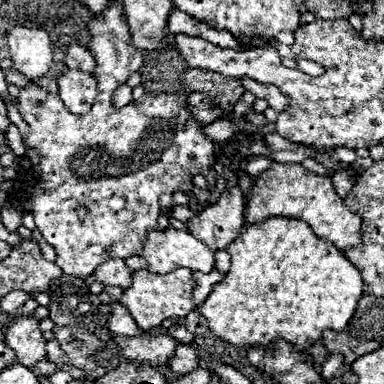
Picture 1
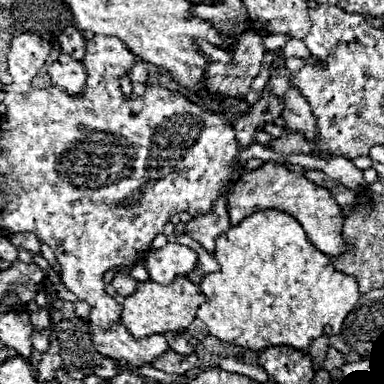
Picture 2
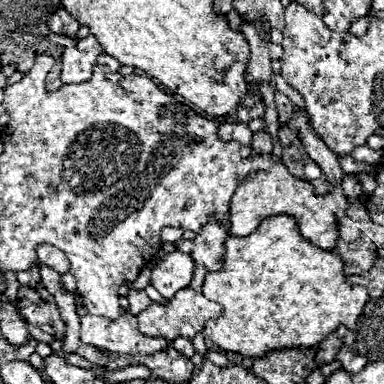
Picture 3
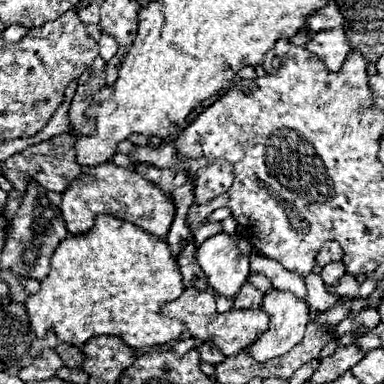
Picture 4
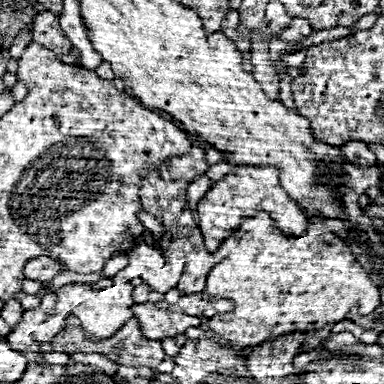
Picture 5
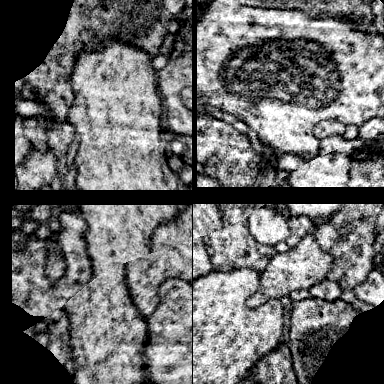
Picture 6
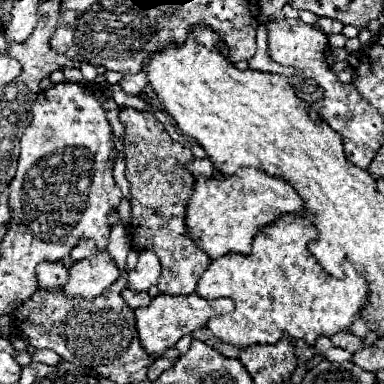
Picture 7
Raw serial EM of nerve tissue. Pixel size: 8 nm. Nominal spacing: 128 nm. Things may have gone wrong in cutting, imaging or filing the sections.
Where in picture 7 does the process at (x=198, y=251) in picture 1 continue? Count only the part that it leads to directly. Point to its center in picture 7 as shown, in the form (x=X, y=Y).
(x=147, y=274)

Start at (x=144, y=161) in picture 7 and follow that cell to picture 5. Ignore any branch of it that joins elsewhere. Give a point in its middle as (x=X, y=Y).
(x=165, y=195)

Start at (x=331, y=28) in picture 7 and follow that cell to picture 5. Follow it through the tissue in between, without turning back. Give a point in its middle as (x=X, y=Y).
(x=298, y=29)

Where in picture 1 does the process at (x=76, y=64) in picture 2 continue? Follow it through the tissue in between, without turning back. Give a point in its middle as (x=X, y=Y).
(x=77, y=90)

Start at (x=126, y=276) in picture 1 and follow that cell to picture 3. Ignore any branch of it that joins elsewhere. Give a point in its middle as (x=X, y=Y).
(x=138, y=299)

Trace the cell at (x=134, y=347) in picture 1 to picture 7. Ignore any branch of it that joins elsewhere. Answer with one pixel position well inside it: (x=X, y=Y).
(x=88, y=280)

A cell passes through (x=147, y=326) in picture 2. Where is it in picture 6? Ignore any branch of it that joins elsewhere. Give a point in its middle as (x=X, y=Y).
(x=306, y=266)

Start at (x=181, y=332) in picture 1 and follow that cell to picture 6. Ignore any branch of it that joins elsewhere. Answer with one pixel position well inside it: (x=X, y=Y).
(x=328, y=291)

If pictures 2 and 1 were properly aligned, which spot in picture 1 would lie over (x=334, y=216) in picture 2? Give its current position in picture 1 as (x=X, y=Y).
(x=331, y=211)

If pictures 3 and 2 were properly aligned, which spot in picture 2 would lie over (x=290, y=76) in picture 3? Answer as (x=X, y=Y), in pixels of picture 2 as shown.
(x=307, y=78)

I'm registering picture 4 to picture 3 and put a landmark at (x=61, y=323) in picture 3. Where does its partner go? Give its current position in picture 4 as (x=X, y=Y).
(x=330, y=318)

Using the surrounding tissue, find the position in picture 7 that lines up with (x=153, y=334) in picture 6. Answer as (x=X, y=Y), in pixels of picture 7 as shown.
(x=312, y=237)

